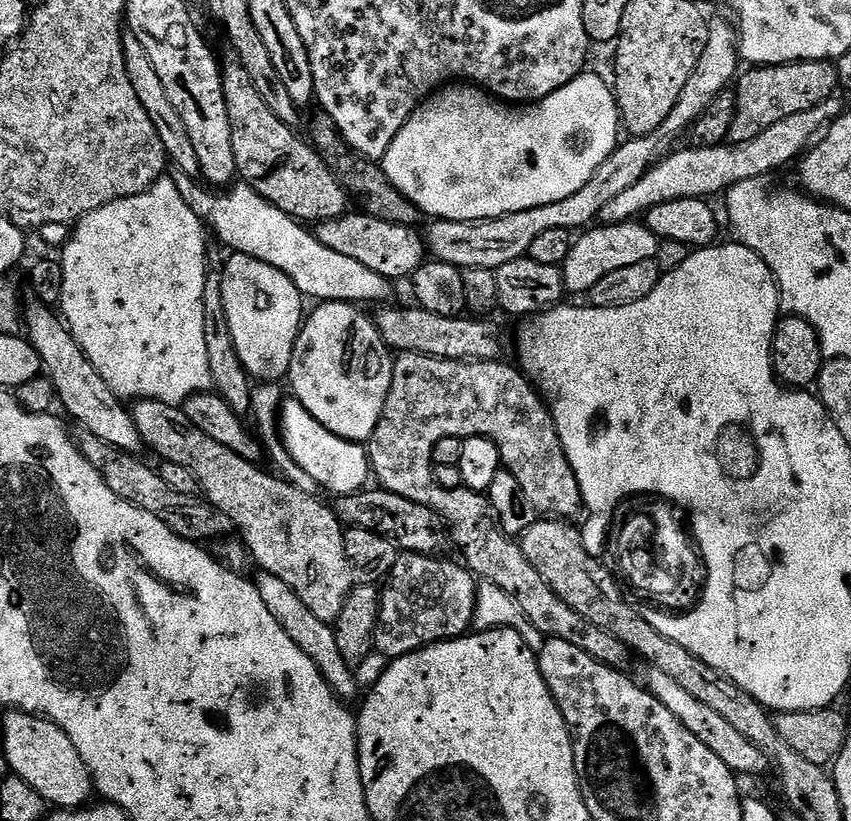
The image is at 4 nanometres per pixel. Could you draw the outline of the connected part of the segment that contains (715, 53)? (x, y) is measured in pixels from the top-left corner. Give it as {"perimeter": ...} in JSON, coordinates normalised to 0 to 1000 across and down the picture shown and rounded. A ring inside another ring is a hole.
{"perimeter":[[[840,23],[833,28],[832,50],[820,71],[820,80],[816,80],[816,90],[811,90],[783,149],[778,149],[778,153],[773,153],[773,158],[765,161],[763,166],[744,166],[734,169],[683,231],[658,246],[629,252],[627,256],[610,257],[609,261],[590,263],[584,268],[509,269],[504,283],[501,283],[504,311],[542,329],[552,326],[583,330],[597,319],[619,311],[623,297],[640,280],[670,279],[677,283],[692,276],[718,242],[739,230],[745,222],[750,222],[750,217],[757,214],[763,205],[777,194],[776,179],[787,174],[793,166],[799,166],[803,161],[805,164],[814,149],[831,134],[834,124],[839,124],[839,119],[848,114],[866,96],[865,82],[871,82],[872,78],[867,39],[857,26],[855,29],[851,24]]]}

